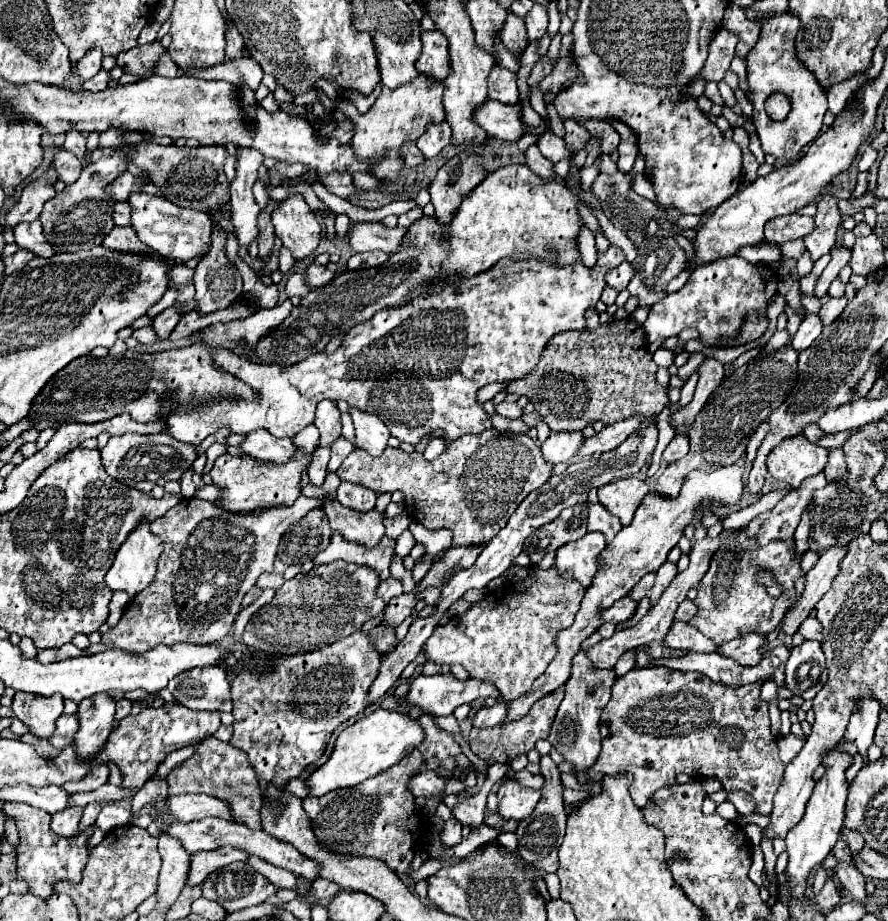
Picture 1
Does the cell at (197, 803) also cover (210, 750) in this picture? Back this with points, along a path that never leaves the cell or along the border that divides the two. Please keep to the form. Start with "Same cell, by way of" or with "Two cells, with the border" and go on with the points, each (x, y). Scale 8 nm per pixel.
Two cells, with the border (168, 797), (196, 793), (223, 798), (223, 801), (227, 801), (231, 806), (231, 815), (235, 818), (235, 821)

